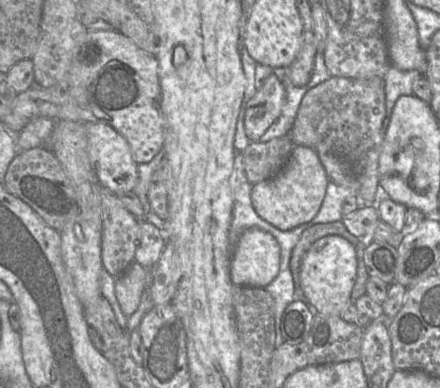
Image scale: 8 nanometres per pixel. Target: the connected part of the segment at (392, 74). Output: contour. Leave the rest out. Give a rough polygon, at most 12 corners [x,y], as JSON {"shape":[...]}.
{"shape":[[390,65],[385,76],[385,104],[389,118],[400,96],[413,95],[418,71]]}

